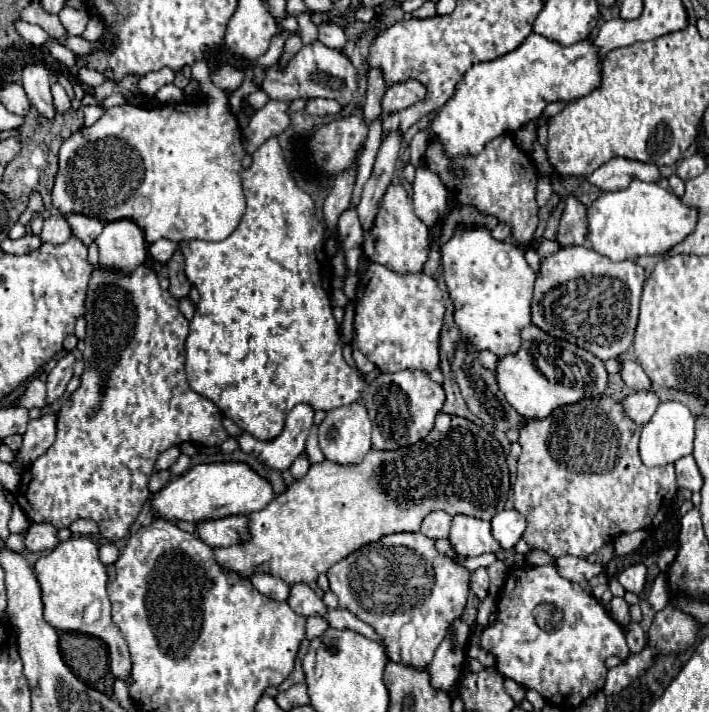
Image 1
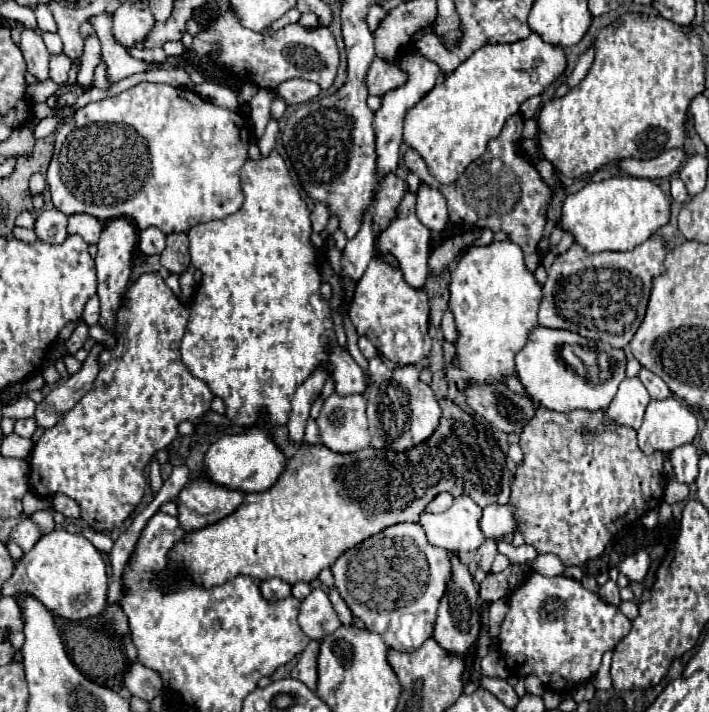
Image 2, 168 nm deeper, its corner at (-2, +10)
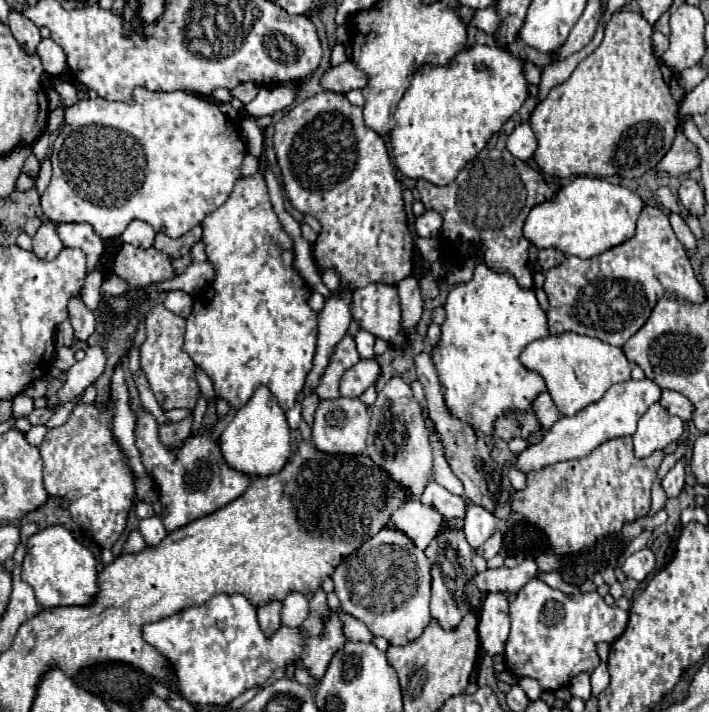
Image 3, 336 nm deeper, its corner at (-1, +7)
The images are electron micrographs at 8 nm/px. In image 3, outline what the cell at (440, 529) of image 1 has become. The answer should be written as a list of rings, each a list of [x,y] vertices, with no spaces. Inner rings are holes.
[[[430,481],[424,489],[424,495],[420,497],[420,501],[424,501],[426,505],[434,507],[438,513],[442,513],[444,517],[464,517],[466,513],[466,505],[468,501],[450,493],[448,489],[444,489],[442,485],[438,485],[436,481]]]

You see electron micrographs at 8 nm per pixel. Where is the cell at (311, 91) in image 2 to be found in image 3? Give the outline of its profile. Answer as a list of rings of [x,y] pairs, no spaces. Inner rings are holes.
[[[272,85],[272,87],[262,87],[258,91],[258,95],[244,105],[244,111],[250,117],[264,117],[264,115],[272,115],[276,111],[286,109],[288,105],[294,103],[298,89],[294,87],[284,87],[284,85]]]

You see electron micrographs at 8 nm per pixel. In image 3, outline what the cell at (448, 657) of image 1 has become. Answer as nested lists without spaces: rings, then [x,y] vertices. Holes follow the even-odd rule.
[[[446,527],[430,541],[424,553],[432,563],[432,617],[444,629],[454,629],[460,619],[470,611],[470,607],[478,609],[482,605],[482,593],[476,589],[476,585],[472,585],[472,575],[476,573],[472,567],[474,549],[468,545],[462,529]]]

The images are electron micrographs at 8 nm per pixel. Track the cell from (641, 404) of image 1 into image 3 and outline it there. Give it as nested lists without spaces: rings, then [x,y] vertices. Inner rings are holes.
[[[630,379],[630,381],[624,381],[624,383],[616,383],[606,391],[606,395],[600,401],[596,401],[592,405],[586,405],[576,415],[570,415],[570,417],[562,415],[546,431],[546,435],[542,435],[542,439],[538,443],[532,443],[522,453],[512,455],[510,457],[510,467],[520,469],[522,473],[530,473],[530,471],[538,471],[538,469],[544,469],[544,467],[560,463],[560,461],[586,457],[600,443],[604,443],[608,439],[632,435],[636,431],[638,419],[648,411],[648,407],[652,403],[660,401],[660,397],[662,397],[662,389],[652,379],[642,379],[642,381]]]

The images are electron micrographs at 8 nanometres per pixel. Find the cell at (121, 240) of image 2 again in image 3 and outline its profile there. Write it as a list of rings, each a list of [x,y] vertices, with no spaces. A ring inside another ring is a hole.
[[[98,345],[90,347],[86,351],[86,357],[82,361],[76,361],[68,369],[68,379],[62,385],[62,389],[56,395],[48,397],[48,407],[60,407],[66,401],[70,401],[72,397],[80,395],[90,383],[94,383],[102,375],[104,365],[106,365],[106,357],[104,357],[102,347],[98,347]]]

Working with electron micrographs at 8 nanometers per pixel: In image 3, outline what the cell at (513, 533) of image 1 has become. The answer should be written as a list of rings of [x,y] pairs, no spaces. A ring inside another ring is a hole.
[[[470,505],[464,517],[464,533],[468,543],[478,549],[496,531],[496,523],[496,517],[492,517],[492,513],[488,513],[484,507]]]

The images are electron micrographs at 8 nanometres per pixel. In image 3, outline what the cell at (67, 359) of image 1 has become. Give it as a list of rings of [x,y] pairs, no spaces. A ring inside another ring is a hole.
[[[72,297],[68,301],[68,315],[70,315],[70,323],[74,327],[74,335],[80,341],[86,341],[92,333],[94,333],[94,313],[86,309],[86,305],[82,303],[80,297]]]

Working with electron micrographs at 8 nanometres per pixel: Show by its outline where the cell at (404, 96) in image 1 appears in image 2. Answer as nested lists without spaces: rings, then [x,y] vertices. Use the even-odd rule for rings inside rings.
[[[375,58],[373,66],[369,68],[369,74],[367,74],[367,88],[369,88],[369,94],[383,96],[391,90],[405,86],[407,78],[409,78],[407,72],[403,72],[399,66],[391,66],[391,64]]]

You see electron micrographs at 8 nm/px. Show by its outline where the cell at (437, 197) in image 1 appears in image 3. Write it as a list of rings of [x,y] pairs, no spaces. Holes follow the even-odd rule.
[[[426,211],[422,217],[416,219],[414,229],[418,237],[438,237],[442,229],[442,217],[436,211]]]

